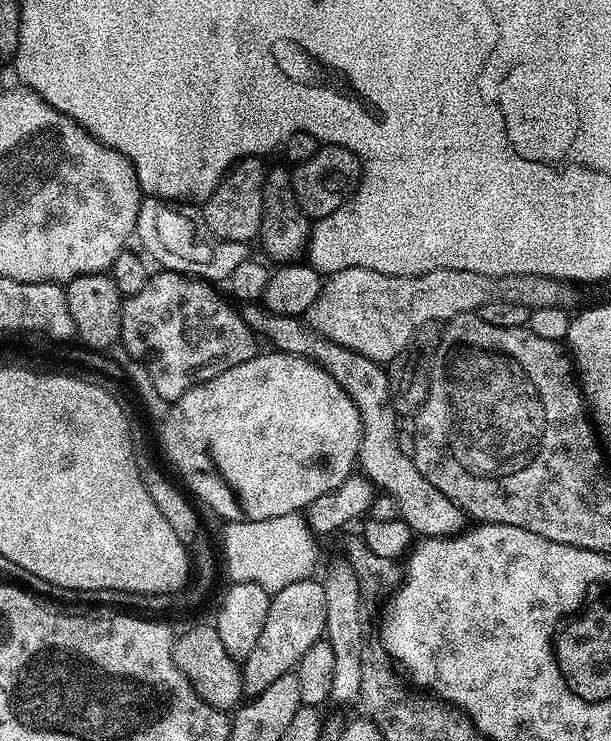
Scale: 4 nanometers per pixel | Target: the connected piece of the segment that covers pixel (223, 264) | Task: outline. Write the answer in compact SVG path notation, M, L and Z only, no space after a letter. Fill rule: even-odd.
M144 198L140 202L140 213L136 223L135 235L140 236L144 248L152 252L157 260L157 265L168 270L175 270L189 276L197 277L209 282L227 281L229 270L236 265L238 253L237 245L232 242L224 242L220 247L220 264L216 261L217 241L202 227L201 221L192 216L184 206L173 206L169 201L155 198Z

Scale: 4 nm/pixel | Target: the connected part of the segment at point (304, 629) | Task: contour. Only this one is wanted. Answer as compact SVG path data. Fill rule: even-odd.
M309 578L292 582L269 599L266 626L258 634L258 646L250 650L250 658L242 661L240 680L244 684L243 695L251 698L262 694L270 682L289 675L296 663L324 636L326 626L326 590L319 579Z

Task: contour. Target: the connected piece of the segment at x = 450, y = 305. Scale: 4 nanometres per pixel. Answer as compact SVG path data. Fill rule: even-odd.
M351 268L333 272L320 285L316 301L306 313L306 324L317 337L354 350L371 360L387 362L393 360L399 352L405 351L412 335L423 324L431 320L447 322L462 312L476 312L486 302L514 302L517 306L526 306L530 310L542 310L546 306L571 309L576 300L575 283L559 280L546 274L510 274L509 276L491 276L474 274L470 270L434 270L417 276L391 276L378 274L378 270Z

